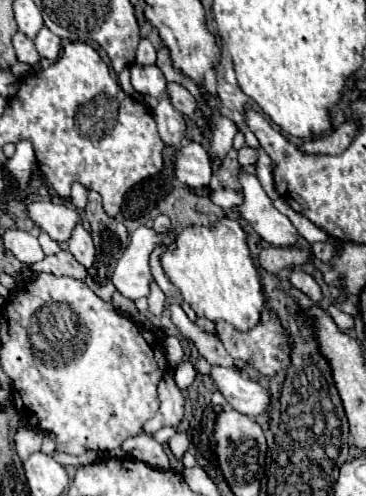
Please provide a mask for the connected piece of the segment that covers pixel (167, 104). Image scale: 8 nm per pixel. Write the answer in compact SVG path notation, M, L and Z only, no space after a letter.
M165 93L161 97L161 101L157 103L157 107L153 109L153 117L157 121L159 127L159 135L165 141L165 145L169 147L177 147L181 143L181 139L185 137L185 117L171 105L169 93Z

